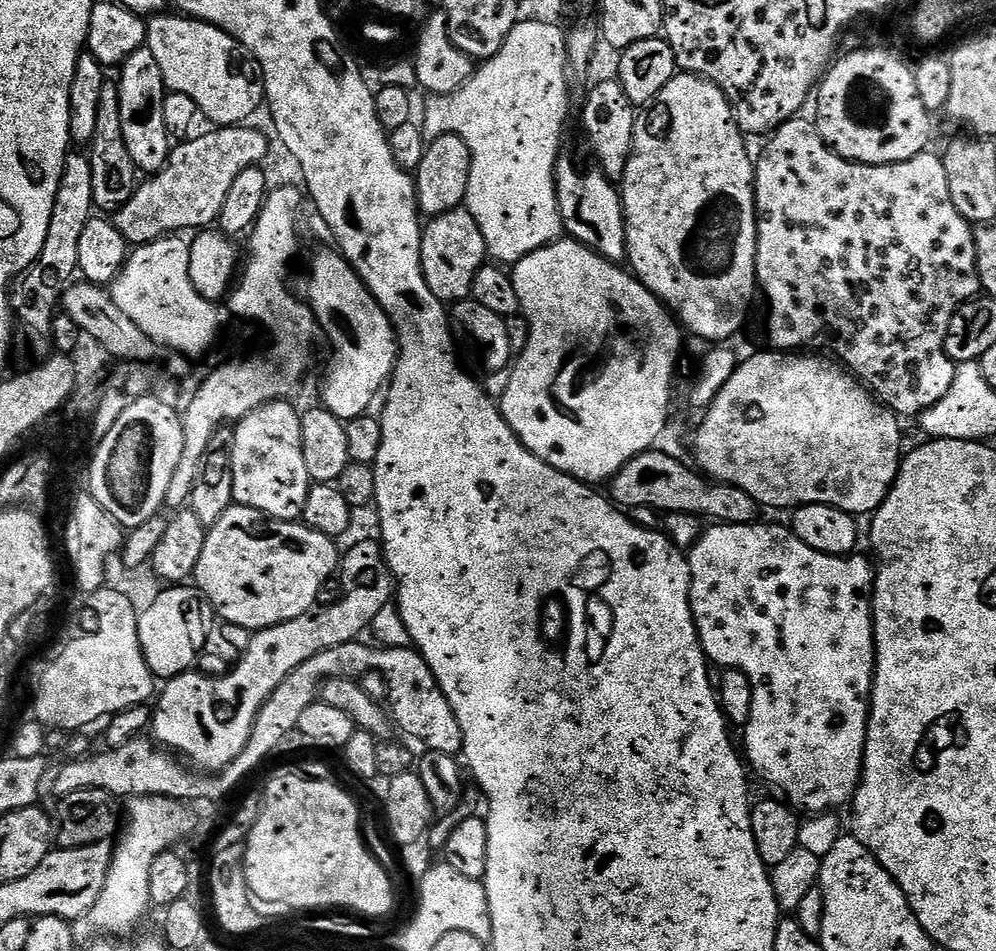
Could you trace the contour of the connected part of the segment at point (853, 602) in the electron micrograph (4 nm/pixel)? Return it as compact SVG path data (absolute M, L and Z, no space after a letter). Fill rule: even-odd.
M757 522L754 524L722 524L713 523L706 531L700 535L700 541L687 553L688 565L690 566L690 574L692 575L692 617L696 619L696 629L700 635L700 645L704 648L704 654L708 657L713 665L721 664L721 669L741 668L748 675L754 690L754 702L750 710L750 718L747 724L743 725L744 732L744 748L746 760L753 769L757 768L770 783L782 791L788 792L787 799L791 801L797 809L805 808L808 814L831 813L833 810L839 810L844 803L847 805L849 801L855 797L856 788L860 785L860 772L864 768L864 747L866 746L866 734L868 733L868 709L870 707L870 697L872 694L872 678L876 674L876 639L872 633L872 594L874 591L874 568L868 560L861 554L853 554L851 556L831 556L830 554L818 554L818 550L810 550L810 546L806 546L806 542L802 542L795 536L788 526L773 526L767 522Z

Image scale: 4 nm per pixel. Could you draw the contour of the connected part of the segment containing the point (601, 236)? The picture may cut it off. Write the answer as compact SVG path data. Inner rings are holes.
M568 154L561 155L556 162L556 201L564 232L571 239L613 262L623 261L627 257L624 206L617 185L603 172L583 172Z

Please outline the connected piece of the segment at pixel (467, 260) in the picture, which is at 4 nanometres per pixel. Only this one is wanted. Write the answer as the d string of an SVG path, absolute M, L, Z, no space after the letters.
M461 206L441 216L431 217L427 221L420 237L420 253L422 254L422 274L426 278L426 286L430 286L430 290L440 300L455 302L471 297L474 274L478 274L480 267L486 263L488 247L482 238L482 230L478 230L478 222L474 222L467 207Z

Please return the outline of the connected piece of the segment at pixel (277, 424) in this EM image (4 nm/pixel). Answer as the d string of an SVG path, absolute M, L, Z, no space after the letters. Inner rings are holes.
M278 399L245 416L234 428L232 443L232 469L234 470L234 501L258 510L274 520L299 521L304 515L308 490L314 481L306 470L306 458L302 455L301 413L287 399Z

